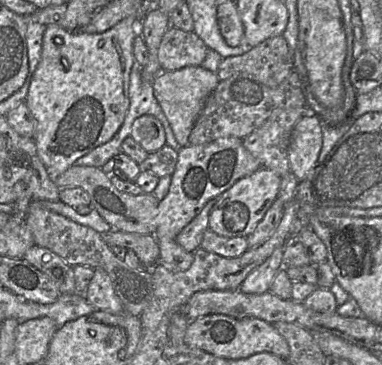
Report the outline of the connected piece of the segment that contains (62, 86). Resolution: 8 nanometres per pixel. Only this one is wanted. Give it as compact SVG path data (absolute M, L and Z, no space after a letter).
M127 17L102 33L70 32L48 25L42 52L25 103L35 119L37 153L51 175L59 175L76 160L109 141L129 108L130 72L134 64L136 17Z

